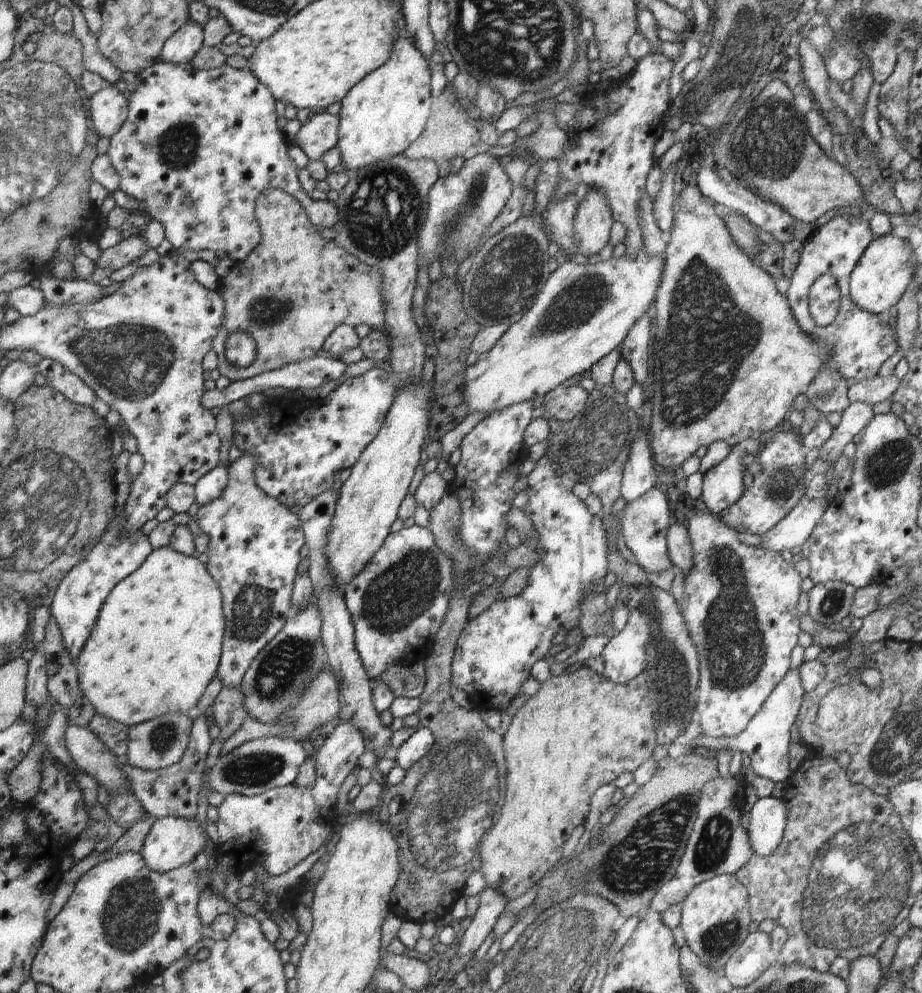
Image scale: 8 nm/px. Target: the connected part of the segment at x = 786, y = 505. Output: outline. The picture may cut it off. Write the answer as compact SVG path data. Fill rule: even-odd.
M788 431L771 434L764 442L762 450L756 454L762 472L754 476L752 486L745 488L743 496L732 507L717 515L738 533L762 536L775 528L798 504L805 502L805 446Z

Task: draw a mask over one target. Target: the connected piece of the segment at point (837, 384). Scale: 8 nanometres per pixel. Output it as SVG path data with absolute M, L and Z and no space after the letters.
M821 369L805 394L809 405L813 405L823 415L843 413L851 404L849 388L847 380L836 370Z

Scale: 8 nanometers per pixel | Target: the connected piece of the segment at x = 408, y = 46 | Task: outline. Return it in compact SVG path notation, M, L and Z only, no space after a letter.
M404 23L400 26L397 37L388 61L377 70L370 72L360 80L341 101L342 108L339 118L339 132L337 148L341 153L341 164L346 167L346 172L356 171L367 165L372 165L381 159L394 157L404 153L424 131L426 122L431 114L433 95L431 94L431 62L416 47L406 30Z

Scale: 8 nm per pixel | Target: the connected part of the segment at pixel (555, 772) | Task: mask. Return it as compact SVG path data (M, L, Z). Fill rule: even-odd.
M583 665L580 670L574 670L574 672L566 672L566 674L563 672L560 676L552 676L541 684L536 694L526 700L526 704L512 718L512 724L504 733L501 733L508 769L504 807L501 809L500 818L498 818L496 825L482 838L478 848L479 856L481 857L481 868L479 870L484 874L487 883L486 887L497 889L508 900L511 898L517 899L531 887L539 884L540 880L555 868L554 865L562 858L564 844L574 834L573 830L580 824L585 825L594 792L603 785L614 783L618 776L624 772L634 773L646 760L653 757L654 749L658 744L655 736L656 702L652 677L648 677L645 672L642 672L631 682L616 685L607 679L606 676L598 675L586 665Z

